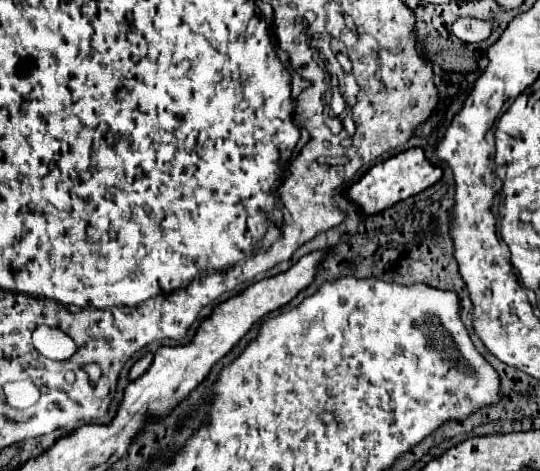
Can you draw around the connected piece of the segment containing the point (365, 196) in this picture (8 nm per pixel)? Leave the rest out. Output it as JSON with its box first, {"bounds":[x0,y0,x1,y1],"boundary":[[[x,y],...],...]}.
{"bounds":[345,147,443,215],"boundary":[[[413,147],[413,149],[407,149],[399,155],[371,167],[357,183],[353,183],[345,191],[345,195],[347,195],[349,201],[353,201],[357,205],[361,215],[375,215],[375,213],[381,213],[381,211],[389,209],[391,205],[395,205],[395,203],[431,187],[433,183],[437,183],[441,179],[441,175],[443,175],[441,169],[431,165],[427,161],[425,153],[419,147]]]}

